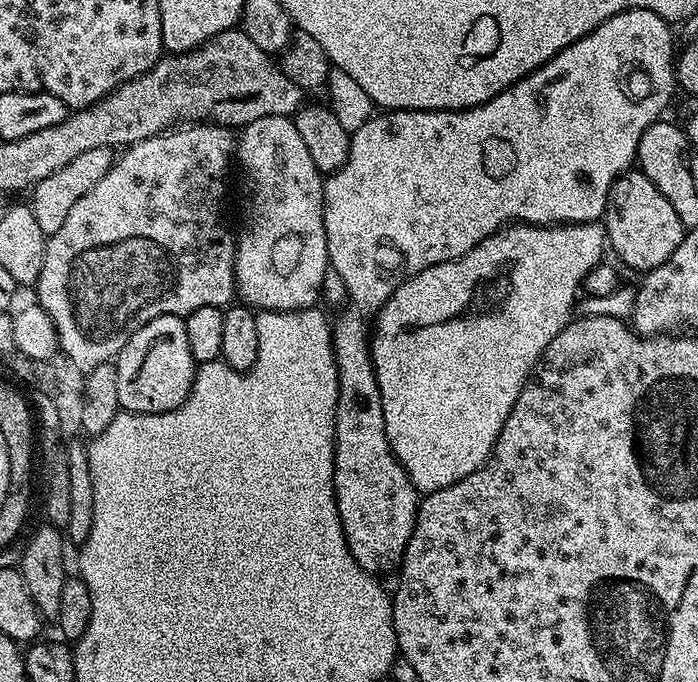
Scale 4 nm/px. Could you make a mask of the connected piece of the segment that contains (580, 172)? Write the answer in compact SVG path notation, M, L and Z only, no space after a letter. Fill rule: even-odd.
M631 8L625 12L606 18L606 22L596 25L590 34L578 38L570 46L566 46L554 58L547 60L541 68L536 68L528 76L516 84L510 85L505 92L499 92L493 100L485 100L474 108L463 110L437 110L421 112L419 110L384 110L373 115L372 119L362 125L357 132L351 133L350 150L346 162L337 172L331 173L324 180L324 229L328 239L328 263L331 271L336 273L337 281L342 285L342 292L348 295L348 309L332 324L332 349L338 366L338 410L336 411L336 453L334 454L334 490L338 514L341 518L341 528L345 534L350 554L367 572L381 574L399 569L406 546L410 542L410 534L416 525L416 510L418 493L410 482L406 470L398 462L398 458L390 450L390 442L386 438L386 418L382 418L382 394L378 390L378 378L372 365L372 345L370 343L370 321L402 286L414 274L426 270L435 264L457 260L466 255L478 242L490 238L505 226L513 222L535 224L537 226L559 226L561 224L590 224L599 221L604 215L604 207L608 201L608 191L612 183L633 167L638 142L642 134L654 121L665 115L664 107L672 100L672 91L677 91L676 78L677 53L672 53L672 32L669 21L658 14L641 8Z

